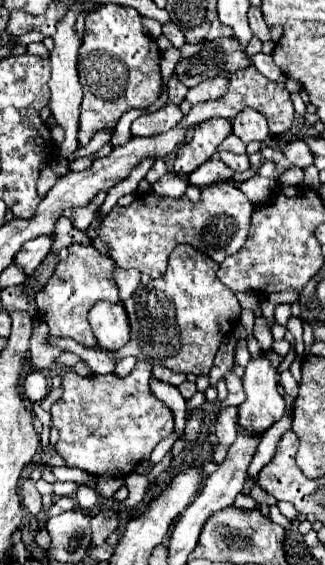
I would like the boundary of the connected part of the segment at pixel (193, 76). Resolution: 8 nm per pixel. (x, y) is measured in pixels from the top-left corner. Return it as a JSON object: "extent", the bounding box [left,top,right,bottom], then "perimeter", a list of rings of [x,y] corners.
{"extent":[177,36,251,88],"perimeter":[[[231,36],[231,38],[217,38],[211,42],[205,42],[197,54],[177,64],[177,74],[179,74],[179,80],[187,88],[191,88],[201,84],[203,80],[219,76],[221,72],[231,74],[249,64],[251,62],[247,60],[245,52],[241,52],[241,42]]]}

